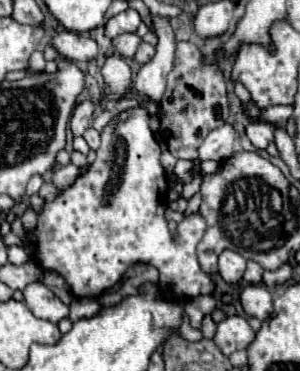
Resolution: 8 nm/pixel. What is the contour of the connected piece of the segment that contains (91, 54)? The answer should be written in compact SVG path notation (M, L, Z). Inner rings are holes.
M64 30L54 36L52 46L60 52L60 56L74 62L90 62L98 56L98 44L88 34Z

